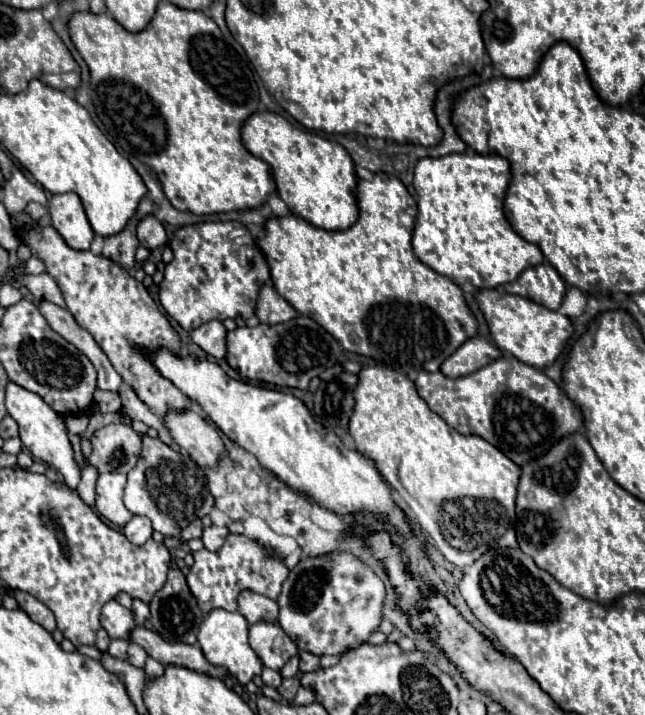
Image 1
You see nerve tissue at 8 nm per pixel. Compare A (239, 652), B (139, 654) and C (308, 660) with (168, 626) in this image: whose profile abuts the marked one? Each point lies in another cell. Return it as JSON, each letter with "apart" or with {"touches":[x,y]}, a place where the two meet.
{"A":{"touches":[198,630]},"B":"apart","C":"apart"}

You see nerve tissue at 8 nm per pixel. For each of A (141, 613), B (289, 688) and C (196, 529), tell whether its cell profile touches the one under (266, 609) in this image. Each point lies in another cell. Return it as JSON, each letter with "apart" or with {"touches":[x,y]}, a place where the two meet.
{"A":"apart","B":"apart","C":"apart"}

